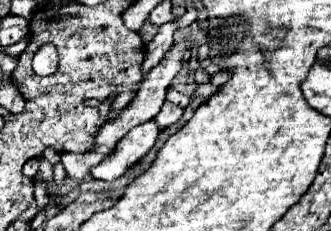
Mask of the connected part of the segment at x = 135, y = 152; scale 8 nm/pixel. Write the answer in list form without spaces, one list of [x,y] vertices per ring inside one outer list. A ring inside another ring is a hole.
[[[153,120],[147,124],[139,124],[139,128],[133,128],[131,132],[127,132],[127,136],[123,136],[117,142],[115,150],[111,152],[111,156],[107,156],[107,160],[91,168],[93,178],[105,182],[113,182],[121,178],[141,156],[145,156],[151,150],[157,136],[159,136],[159,128]]]

